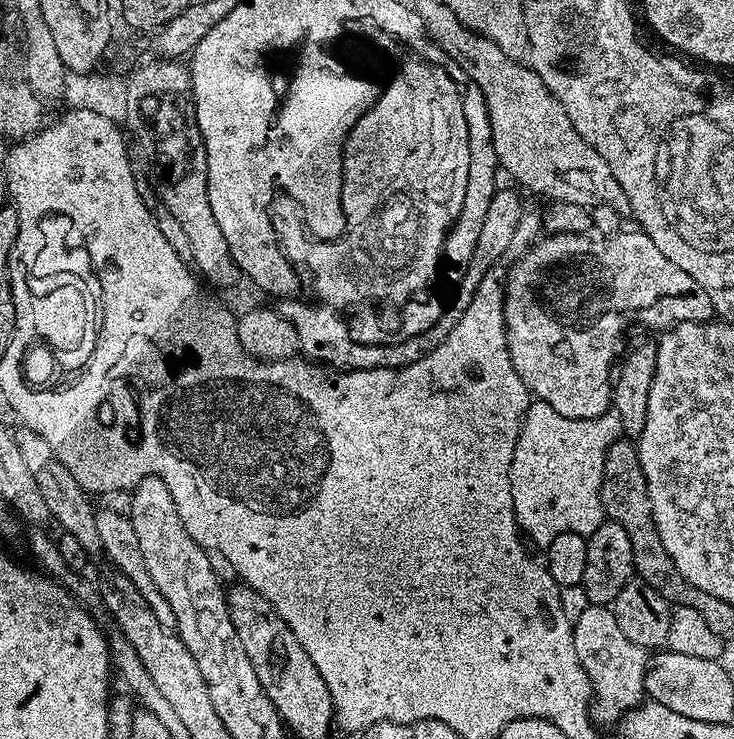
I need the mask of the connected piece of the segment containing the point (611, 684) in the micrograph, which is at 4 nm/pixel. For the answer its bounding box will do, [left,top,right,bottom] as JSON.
[572,606,646,722]

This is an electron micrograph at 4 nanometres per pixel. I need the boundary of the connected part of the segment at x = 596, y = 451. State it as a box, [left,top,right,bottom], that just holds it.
[508,400,612,549]

